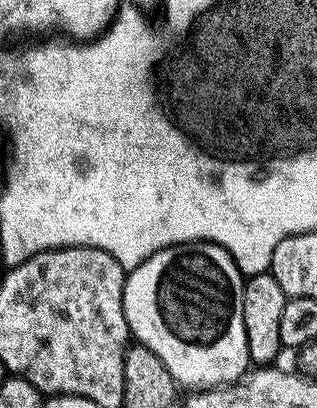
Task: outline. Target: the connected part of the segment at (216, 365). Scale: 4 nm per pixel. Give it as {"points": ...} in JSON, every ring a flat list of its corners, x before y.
{"points":[[196,240,163,248,126,273,123,313,130,335,153,350,184,389,230,386,248,371,251,359,243,317,244,283,243,273,220,244]]}

